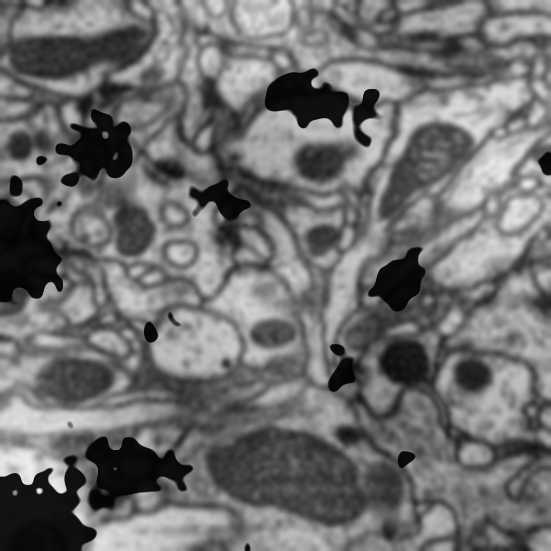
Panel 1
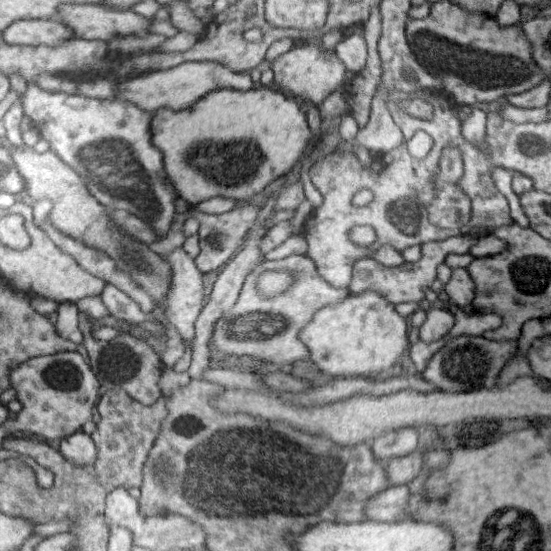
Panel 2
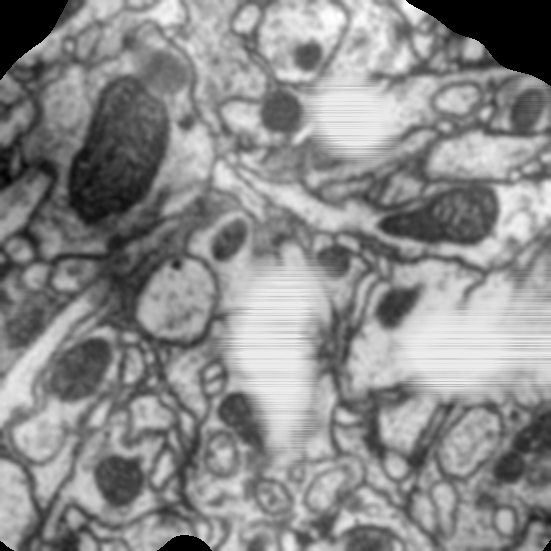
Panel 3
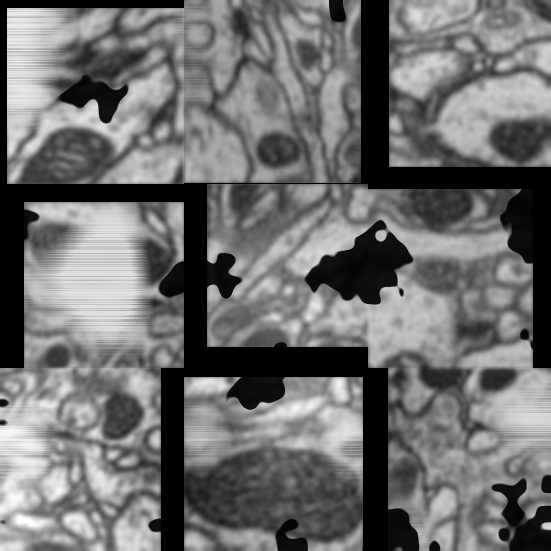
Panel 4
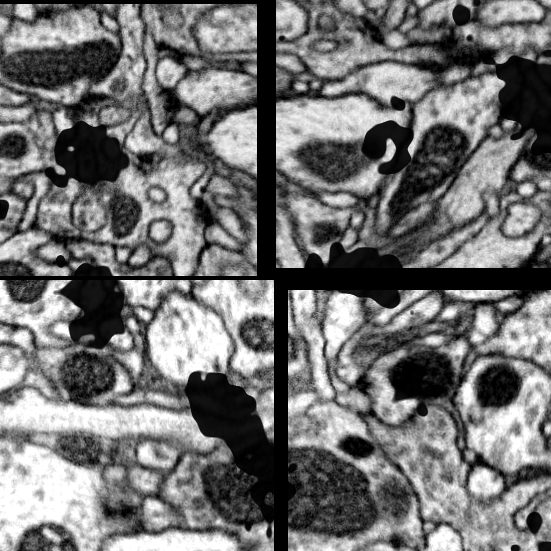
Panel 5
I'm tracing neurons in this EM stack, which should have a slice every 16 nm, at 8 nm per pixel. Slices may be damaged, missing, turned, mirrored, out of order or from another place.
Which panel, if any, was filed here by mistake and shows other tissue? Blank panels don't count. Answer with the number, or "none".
none

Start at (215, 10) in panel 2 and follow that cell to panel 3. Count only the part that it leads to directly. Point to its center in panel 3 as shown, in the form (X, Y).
(525, 392)

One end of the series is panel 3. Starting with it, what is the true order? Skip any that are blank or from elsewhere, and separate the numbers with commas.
3, 1, 4, 5, 2

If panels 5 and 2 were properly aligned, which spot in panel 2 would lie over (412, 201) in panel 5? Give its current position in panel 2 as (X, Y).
(136, 208)

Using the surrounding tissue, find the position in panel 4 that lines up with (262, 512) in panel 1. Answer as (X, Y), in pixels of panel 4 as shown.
(242, 534)

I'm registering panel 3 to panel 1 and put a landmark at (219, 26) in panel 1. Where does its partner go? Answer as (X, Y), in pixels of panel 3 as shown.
(428, 478)

